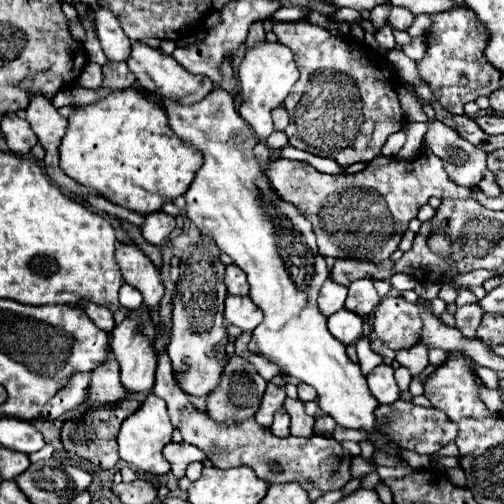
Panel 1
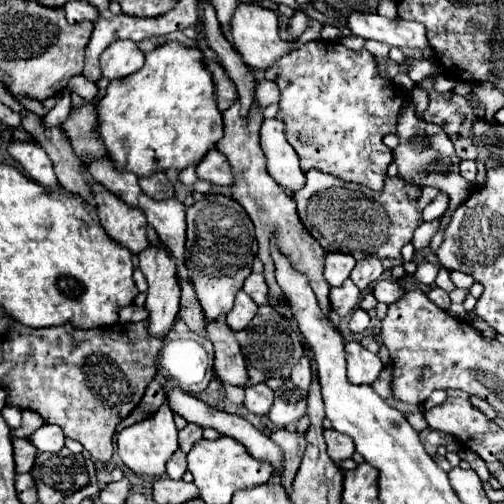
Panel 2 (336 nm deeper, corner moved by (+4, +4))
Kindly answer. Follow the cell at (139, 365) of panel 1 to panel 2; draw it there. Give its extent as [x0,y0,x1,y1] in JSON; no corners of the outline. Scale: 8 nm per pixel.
[140,246,180,338]

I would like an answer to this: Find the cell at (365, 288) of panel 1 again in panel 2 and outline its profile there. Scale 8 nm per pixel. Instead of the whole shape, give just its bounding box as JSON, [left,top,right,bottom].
[350,260,384,290]

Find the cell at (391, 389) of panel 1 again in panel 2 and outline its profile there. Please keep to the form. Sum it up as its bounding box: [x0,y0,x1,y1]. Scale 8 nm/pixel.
[346,342,382,384]

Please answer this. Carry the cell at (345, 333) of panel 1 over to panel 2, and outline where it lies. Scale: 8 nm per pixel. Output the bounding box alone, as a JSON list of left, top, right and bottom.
[330,280,360,316]

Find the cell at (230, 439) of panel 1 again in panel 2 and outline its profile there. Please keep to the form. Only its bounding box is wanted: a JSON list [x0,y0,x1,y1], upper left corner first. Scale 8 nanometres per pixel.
[326,428,354,464]

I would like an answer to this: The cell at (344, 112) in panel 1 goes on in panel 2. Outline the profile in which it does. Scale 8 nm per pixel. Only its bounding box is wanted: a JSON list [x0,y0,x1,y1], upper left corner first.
[264,40,404,190]

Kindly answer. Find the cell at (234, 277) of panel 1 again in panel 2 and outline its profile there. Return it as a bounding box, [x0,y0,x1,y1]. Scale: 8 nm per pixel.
[242,272,268,306]

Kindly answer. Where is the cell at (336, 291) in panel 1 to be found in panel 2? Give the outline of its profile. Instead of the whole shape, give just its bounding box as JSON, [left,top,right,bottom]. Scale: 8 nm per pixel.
[324,252,356,286]

